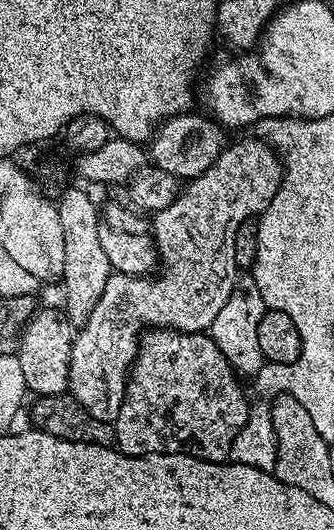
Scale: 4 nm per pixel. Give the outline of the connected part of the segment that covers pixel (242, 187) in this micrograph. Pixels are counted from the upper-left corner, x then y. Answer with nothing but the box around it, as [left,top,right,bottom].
[67,140,283,422]

